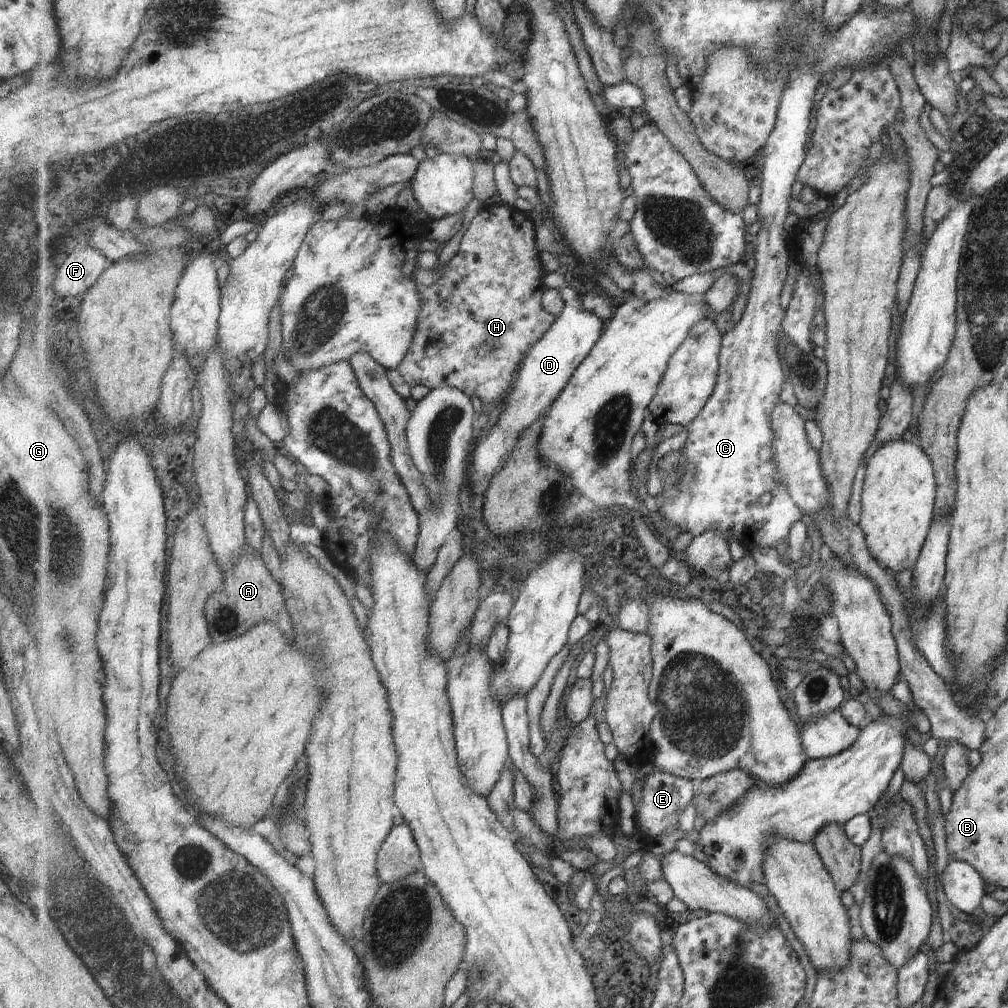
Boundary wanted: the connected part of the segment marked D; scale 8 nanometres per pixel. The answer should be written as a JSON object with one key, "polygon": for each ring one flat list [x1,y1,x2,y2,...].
{"polygon":[[561,287,557,289,563,300,565,301,565,308,563,314,557,317,551,329,545,333,545,336,535,344,534,348,525,357,523,369,520,370,519,380,516,382,511,395,507,398,507,408,501,414,497,422,491,427,484,427,481,430,480,437,476,447,472,450,471,466,469,466,469,484,473,488,473,492,479,488,479,484,485,479,490,479,501,472,501,469,506,465,510,454,516,449,522,434,541,416,551,408,551,405,560,397,563,389,568,385,573,373,576,372,578,366,589,356,593,347,600,341,603,331,603,319,597,318,591,311,583,310,583,302,581,301,582,295,577,294,573,288]]}

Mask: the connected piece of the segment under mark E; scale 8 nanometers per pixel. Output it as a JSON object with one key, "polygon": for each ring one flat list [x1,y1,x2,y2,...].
{"polygon":[[660,771,647,778,642,788,641,804,638,806,637,811,638,825,643,834,659,838,663,834,669,834,669,832,677,830,679,828,679,818,681,818,683,810,687,808,687,804,691,802,691,798,695,794,692,781,679,778,674,774]]}

